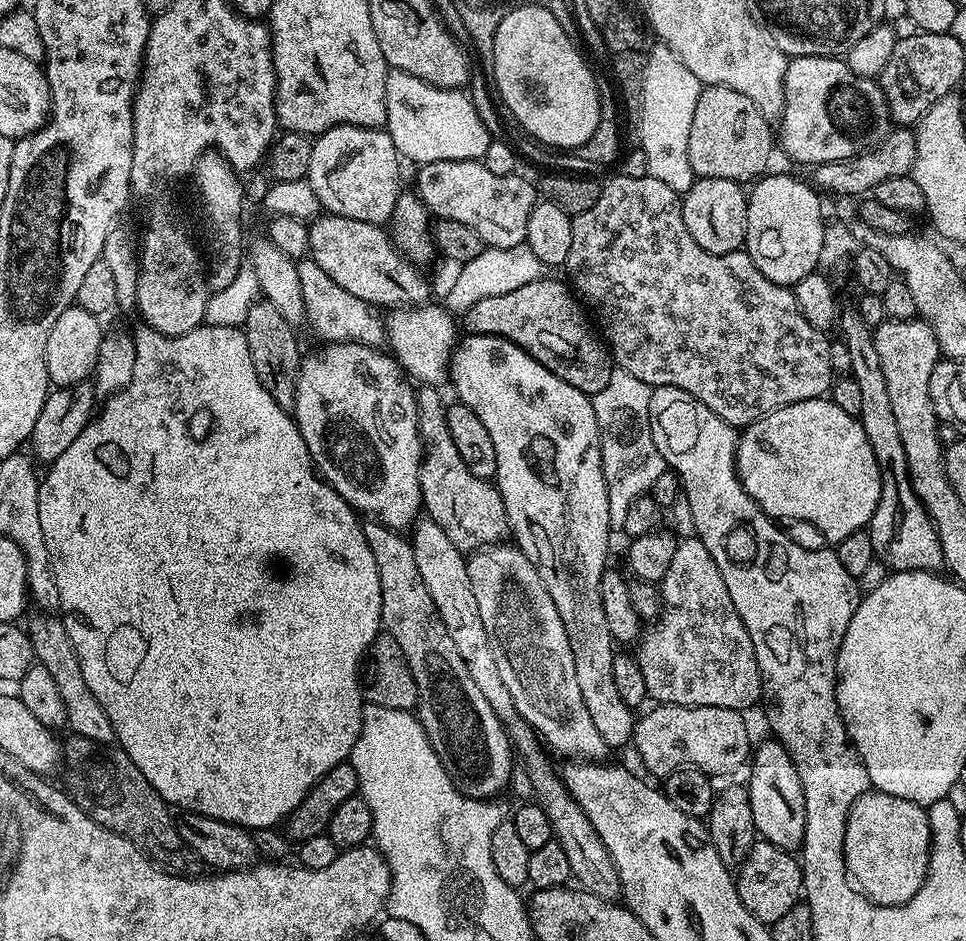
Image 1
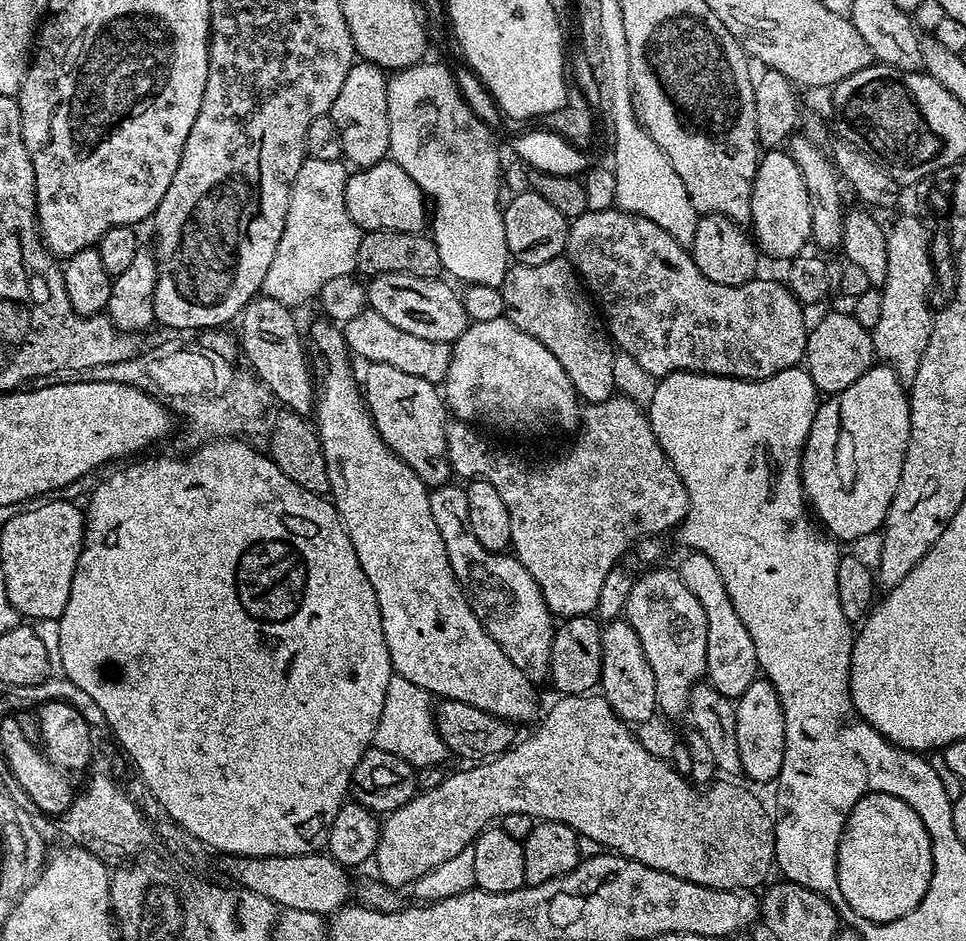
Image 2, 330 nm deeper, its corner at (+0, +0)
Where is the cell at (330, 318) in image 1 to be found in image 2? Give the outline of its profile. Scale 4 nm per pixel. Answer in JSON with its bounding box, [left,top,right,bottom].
[342,307,452,386]

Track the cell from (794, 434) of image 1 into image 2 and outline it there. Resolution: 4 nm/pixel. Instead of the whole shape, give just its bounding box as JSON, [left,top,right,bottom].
[800,362,910,542]

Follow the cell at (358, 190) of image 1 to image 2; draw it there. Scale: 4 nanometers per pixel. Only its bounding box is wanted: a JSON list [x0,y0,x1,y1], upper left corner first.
[330,62,390,169]

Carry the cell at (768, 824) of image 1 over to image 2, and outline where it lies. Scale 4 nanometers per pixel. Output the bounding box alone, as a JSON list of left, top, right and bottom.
[735,678,786,784]

